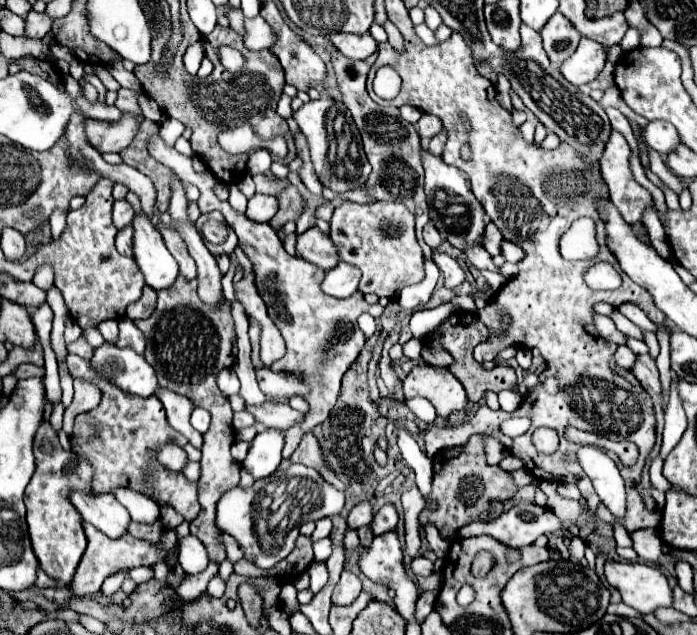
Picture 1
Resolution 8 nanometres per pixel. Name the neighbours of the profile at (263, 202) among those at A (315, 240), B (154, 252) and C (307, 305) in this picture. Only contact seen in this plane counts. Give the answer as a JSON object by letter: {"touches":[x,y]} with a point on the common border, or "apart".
{"A":"apart","B":"apart","C":{"touches":[254,220]}}

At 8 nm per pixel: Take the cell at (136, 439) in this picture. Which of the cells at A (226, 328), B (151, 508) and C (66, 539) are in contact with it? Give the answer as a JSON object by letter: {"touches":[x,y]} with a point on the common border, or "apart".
{"A":{"touches":[198,501]},"B":{"touches":[139,492]},"C":{"touches":[90,463]}}

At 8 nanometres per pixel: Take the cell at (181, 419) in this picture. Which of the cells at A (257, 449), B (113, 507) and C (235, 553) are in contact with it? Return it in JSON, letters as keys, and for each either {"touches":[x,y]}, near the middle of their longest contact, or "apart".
{"A":"apart","B":"apart","C":"apart"}

